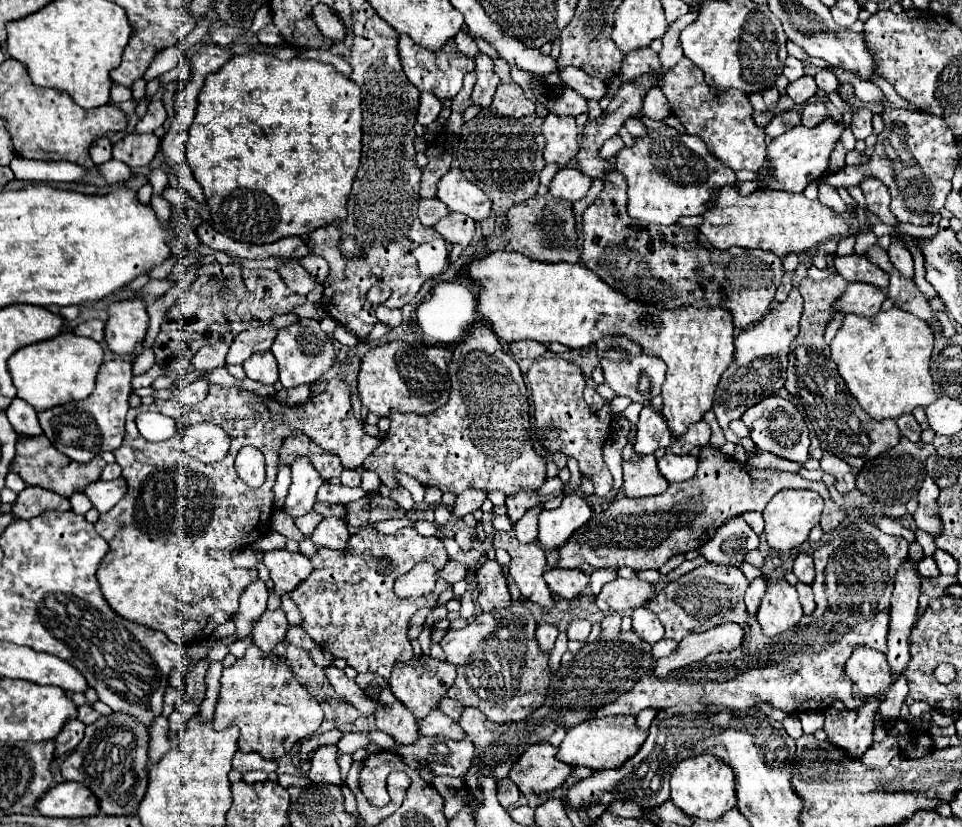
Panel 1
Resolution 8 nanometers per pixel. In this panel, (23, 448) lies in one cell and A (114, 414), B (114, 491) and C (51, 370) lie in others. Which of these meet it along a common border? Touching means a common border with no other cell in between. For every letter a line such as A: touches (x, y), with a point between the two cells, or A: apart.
A: touches (65, 454)
B: touches (91, 483)
C: apart

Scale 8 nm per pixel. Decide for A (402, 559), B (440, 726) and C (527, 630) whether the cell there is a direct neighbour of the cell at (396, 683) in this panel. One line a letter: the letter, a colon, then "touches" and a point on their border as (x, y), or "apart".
A: touches (396, 665)
B: touches (427, 715)
C: touches (455, 677)

